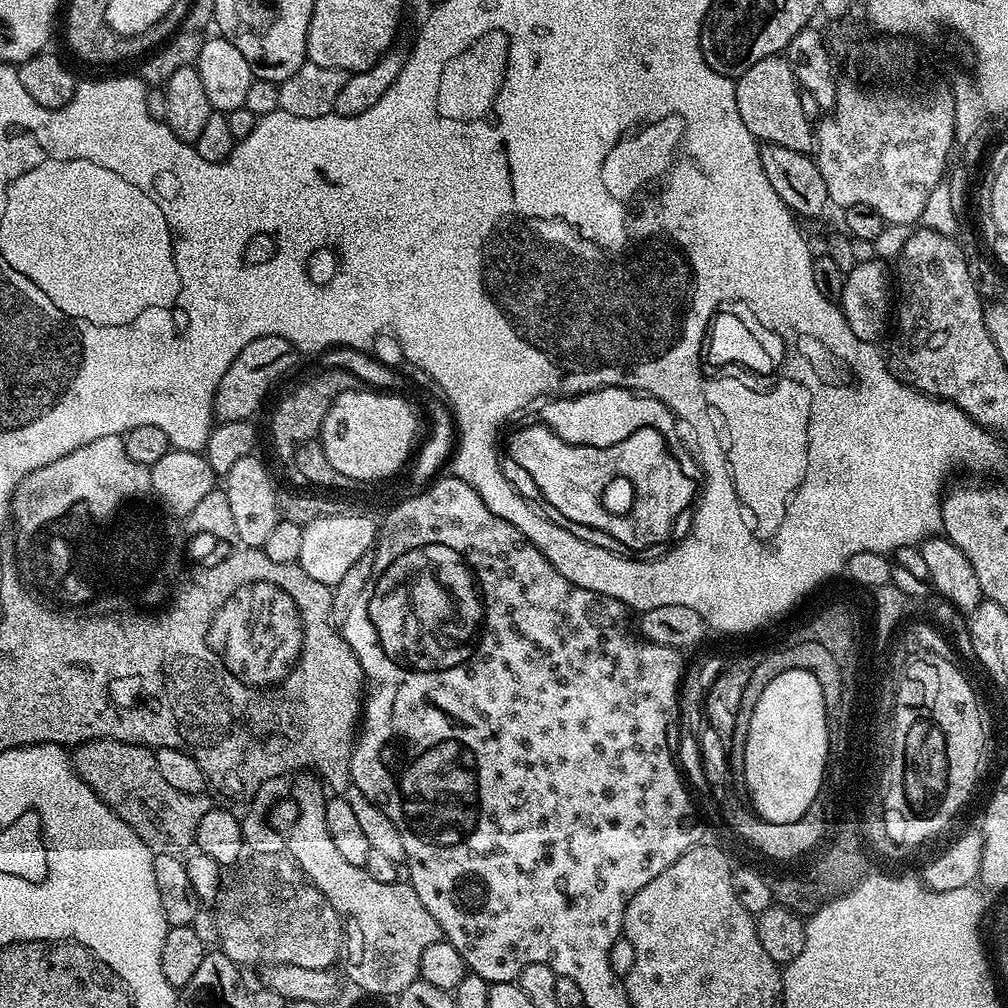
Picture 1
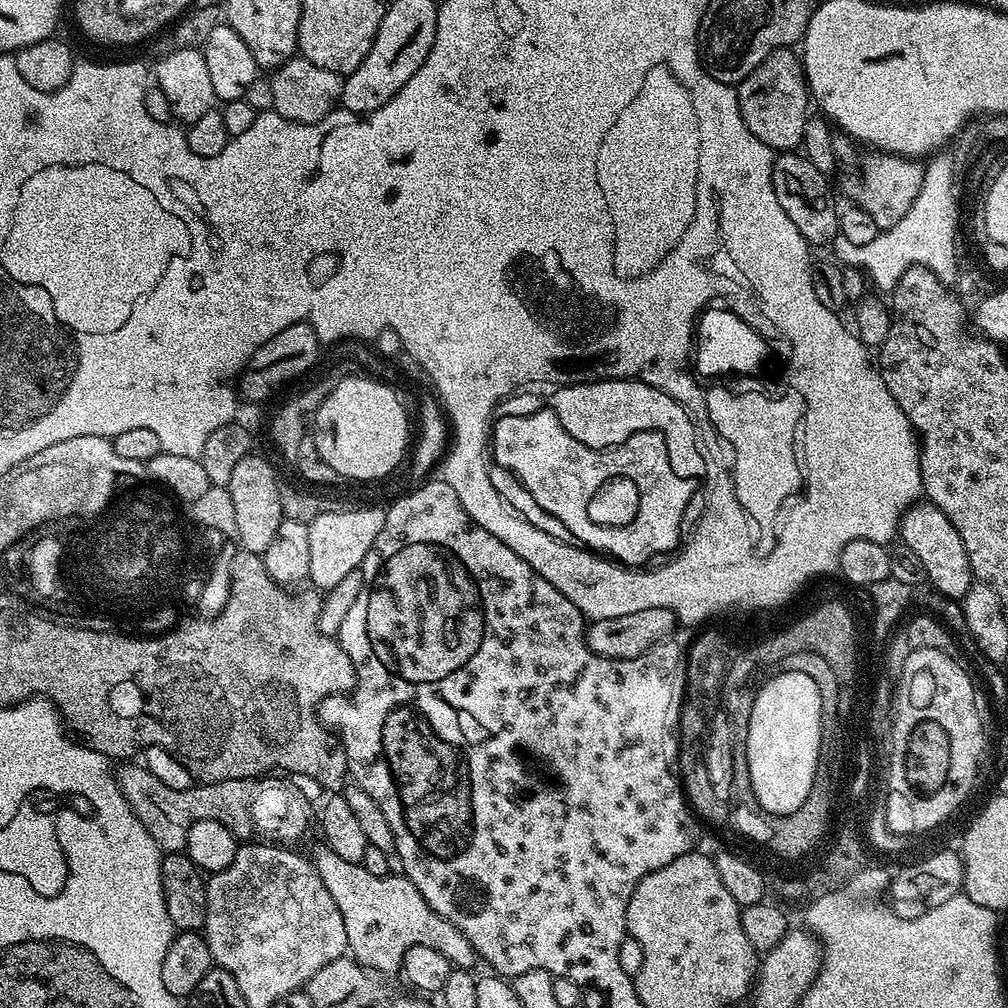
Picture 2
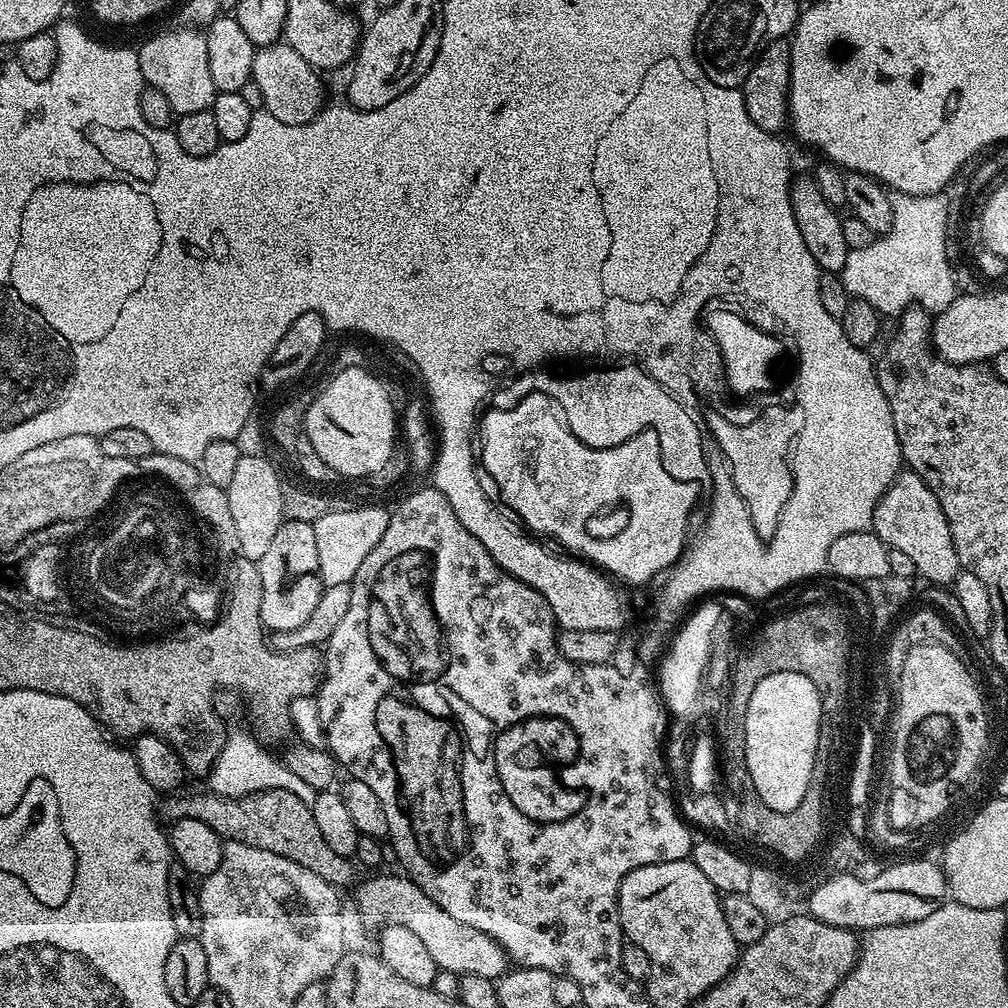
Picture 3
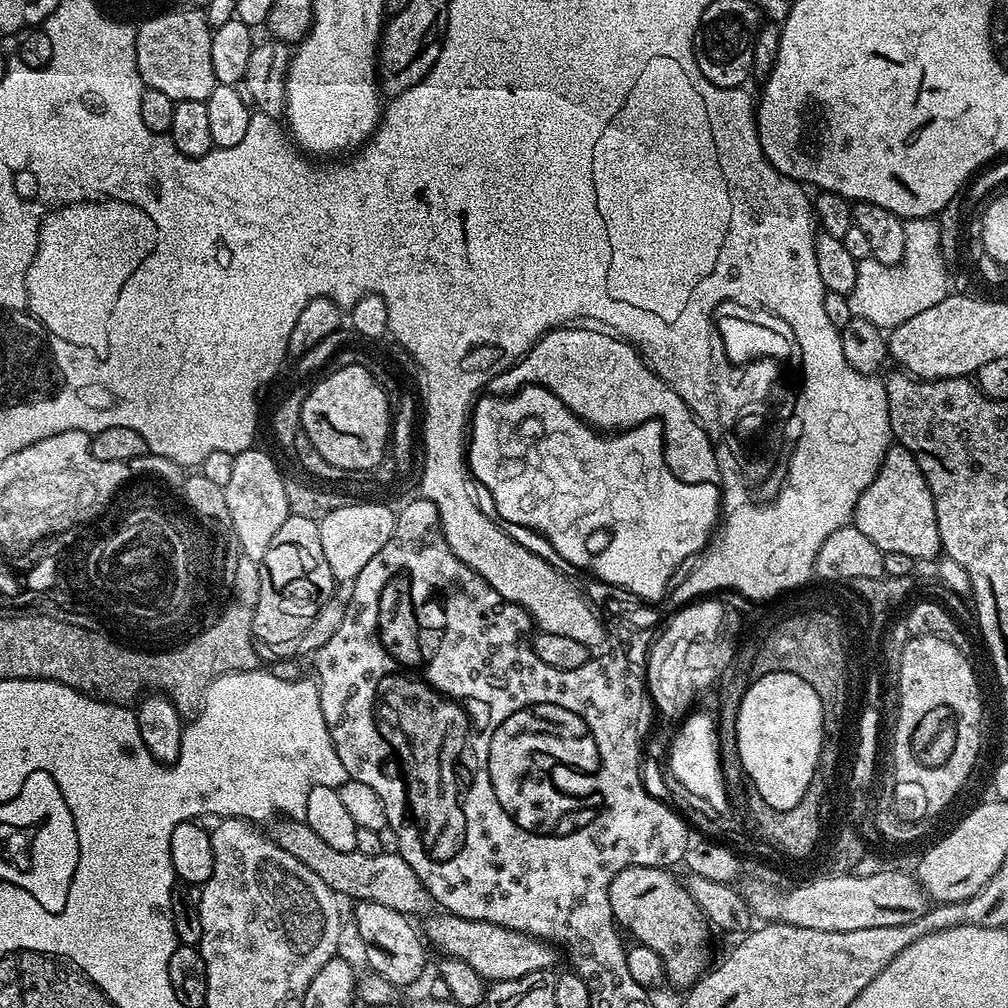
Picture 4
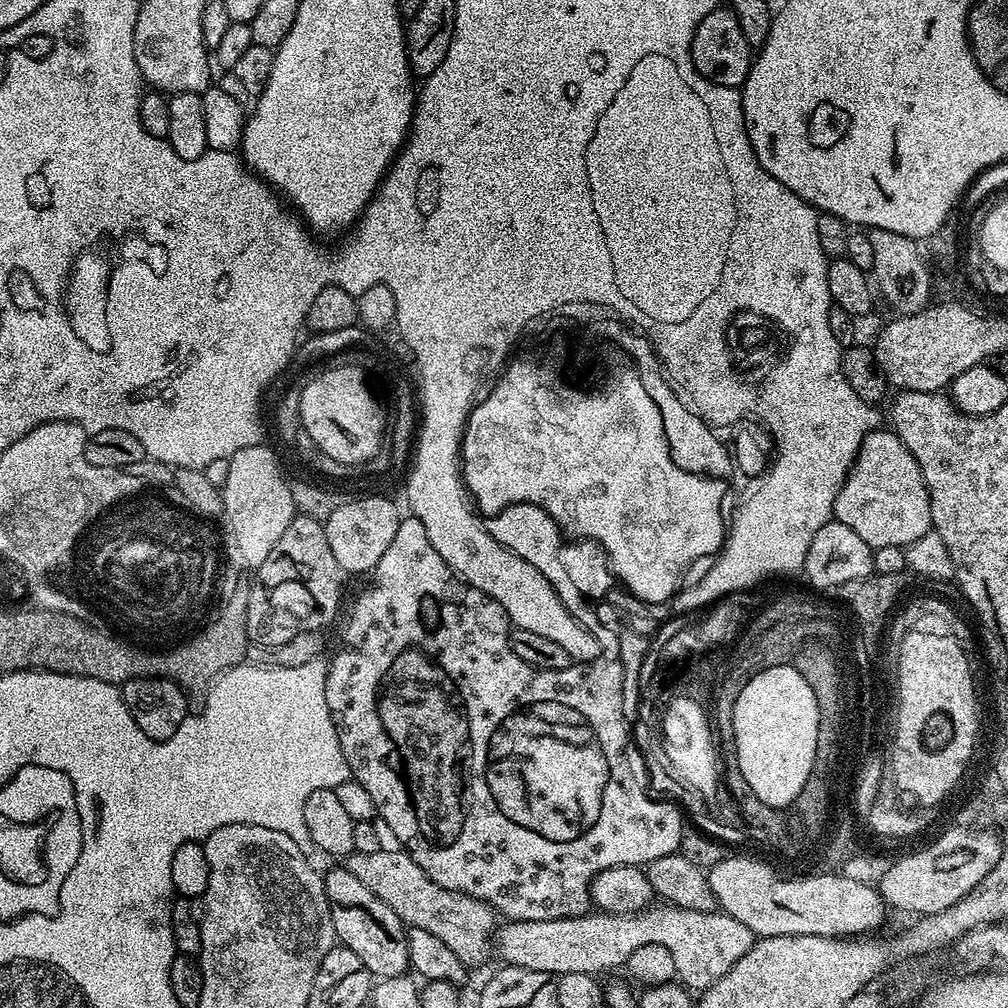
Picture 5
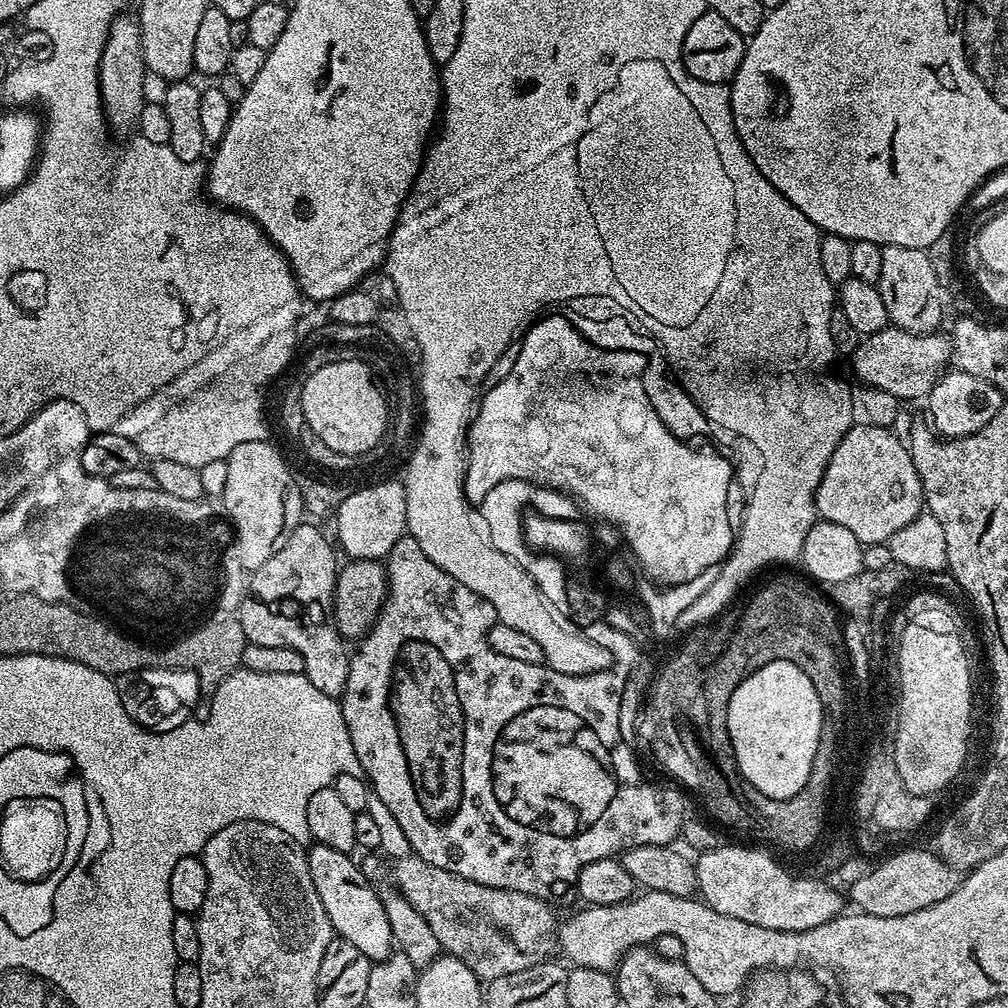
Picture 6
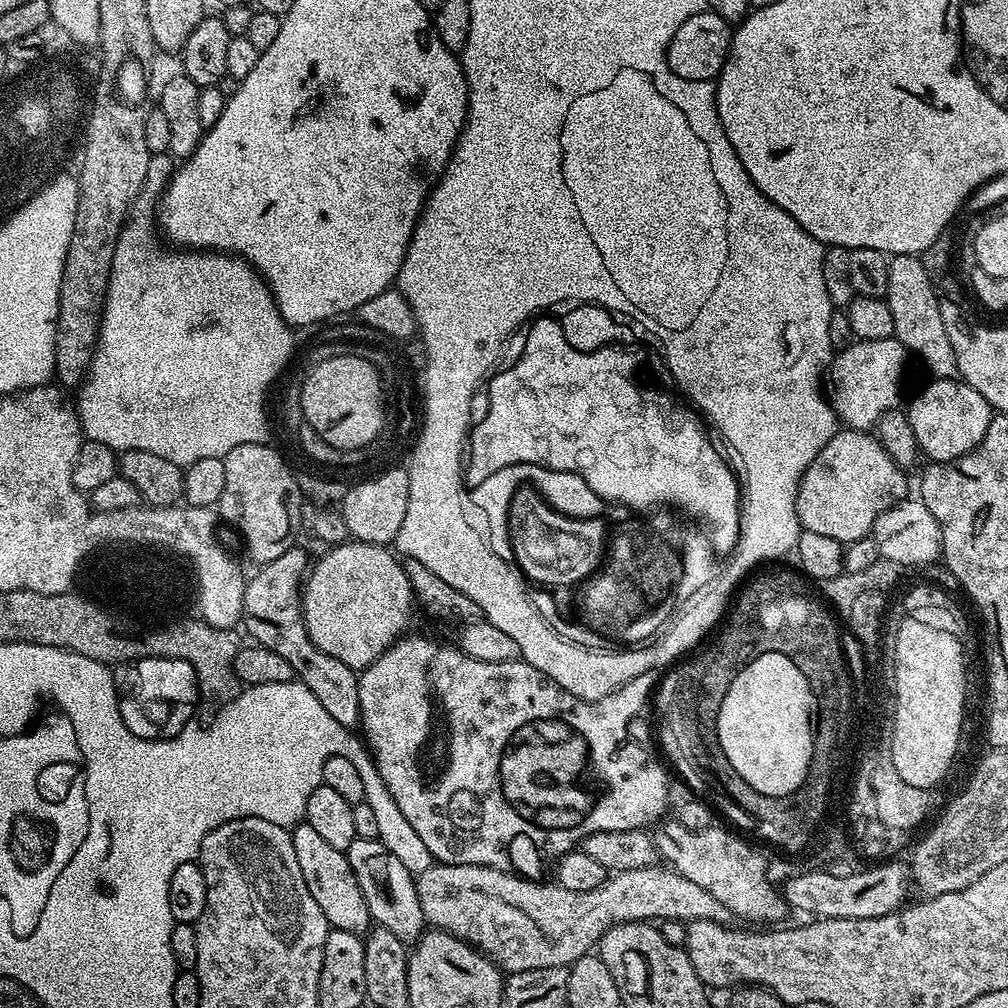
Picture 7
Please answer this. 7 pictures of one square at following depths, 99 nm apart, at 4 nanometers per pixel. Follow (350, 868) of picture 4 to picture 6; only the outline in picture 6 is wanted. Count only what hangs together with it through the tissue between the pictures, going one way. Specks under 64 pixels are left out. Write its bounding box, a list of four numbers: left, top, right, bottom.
[391,854,558,982]

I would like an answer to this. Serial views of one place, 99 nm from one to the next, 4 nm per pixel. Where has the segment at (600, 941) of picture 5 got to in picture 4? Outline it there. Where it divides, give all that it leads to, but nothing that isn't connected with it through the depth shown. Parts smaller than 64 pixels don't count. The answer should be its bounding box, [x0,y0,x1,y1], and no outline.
[422,911,557,982]

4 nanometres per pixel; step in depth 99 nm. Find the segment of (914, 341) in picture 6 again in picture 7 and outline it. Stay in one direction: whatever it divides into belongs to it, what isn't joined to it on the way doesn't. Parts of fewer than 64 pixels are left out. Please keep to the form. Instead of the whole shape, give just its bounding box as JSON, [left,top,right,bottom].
[826,338,908,429]

